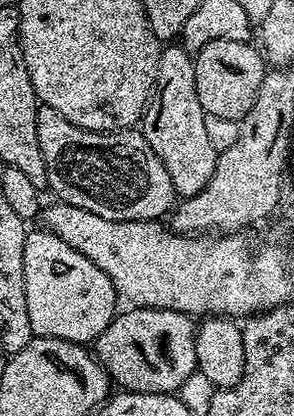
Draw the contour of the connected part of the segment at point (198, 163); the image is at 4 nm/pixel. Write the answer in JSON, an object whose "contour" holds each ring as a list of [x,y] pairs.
{"contour":[[[167,45],[159,52],[155,90],[143,112],[141,130],[145,141],[157,153],[161,165],[173,181],[176,196],[186,197],[201,193],[213,177],[217,158],[217,146],[211,140],[211,131],[207,128],[209,116],[203,110],[201,101],[197,101],[197,81],[195,80],[195,61],[192,52],[181,45]]]}

